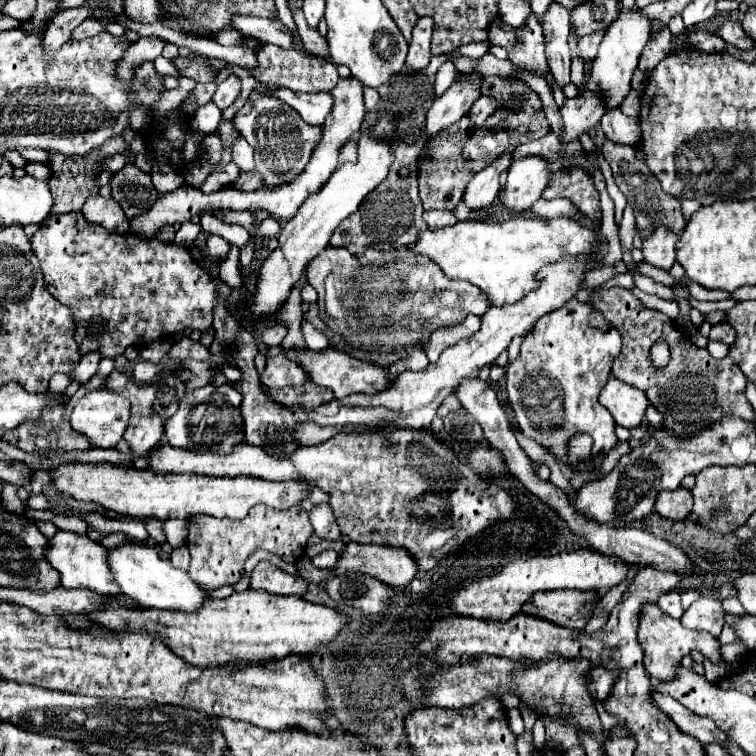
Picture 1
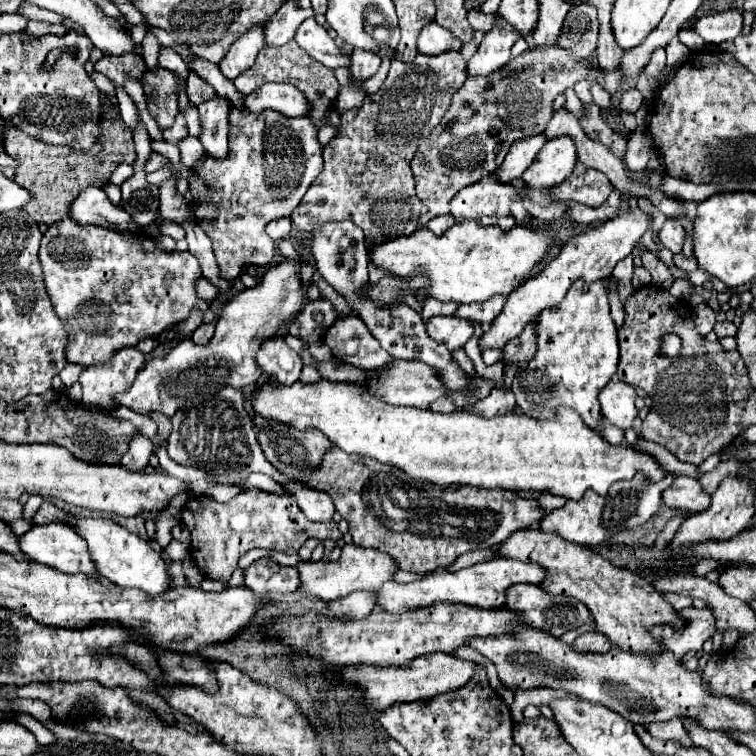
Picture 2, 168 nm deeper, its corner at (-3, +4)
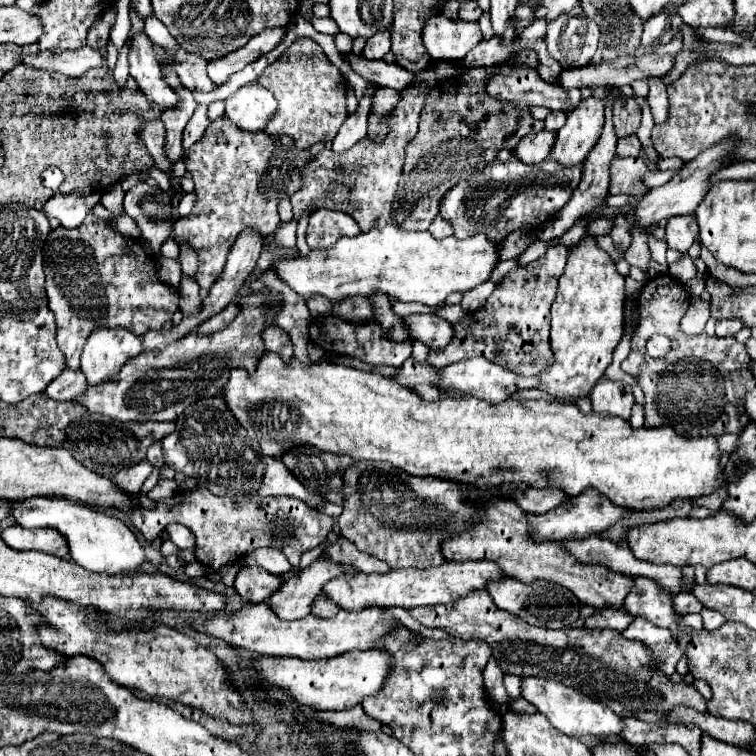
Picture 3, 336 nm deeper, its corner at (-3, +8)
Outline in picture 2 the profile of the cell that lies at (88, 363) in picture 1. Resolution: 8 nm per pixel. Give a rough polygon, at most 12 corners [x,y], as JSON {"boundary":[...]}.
{"boundary":[[66,364],[60,372],[64,386],[74,384],[84,366]]}

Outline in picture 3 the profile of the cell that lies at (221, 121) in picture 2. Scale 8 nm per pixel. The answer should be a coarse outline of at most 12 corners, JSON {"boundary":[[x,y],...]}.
{"boundary":[[198,106],[182,134],[182,146],[188,150],[204,134],[210,120]]}

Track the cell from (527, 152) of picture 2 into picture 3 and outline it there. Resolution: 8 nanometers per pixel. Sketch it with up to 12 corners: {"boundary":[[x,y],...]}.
{"boundary":[[556,132],[528,134],[514,154],[526,164],[550,156]]}

